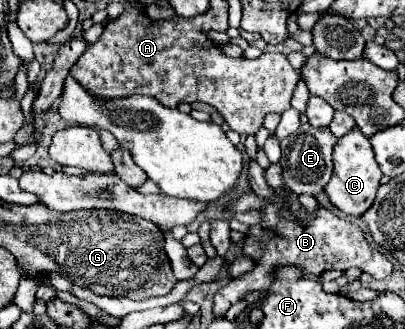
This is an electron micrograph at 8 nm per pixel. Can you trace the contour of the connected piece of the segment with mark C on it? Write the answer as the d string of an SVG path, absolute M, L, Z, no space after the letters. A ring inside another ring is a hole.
M353 128L343 138L339 138L339 142L335 144L335 150L333 150L333 160L335 160L333 178L327 184L325 192L327 192L329 200L343 214L361 216L363 212L367 212L371 208L375 194L377 194L377 188L379 188L379 180L383 174L375 162L375 154L373 154L369 140L363 136L363 132L359 132L359 128Z

